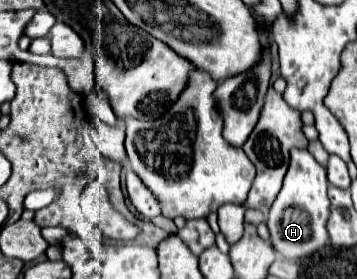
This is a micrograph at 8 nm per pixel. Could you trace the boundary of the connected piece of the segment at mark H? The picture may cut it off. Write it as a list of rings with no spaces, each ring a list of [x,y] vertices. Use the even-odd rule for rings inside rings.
[[[299,148],[291,150],[291,162],[283,180],[283,188],[277,194],[267,218],[271,246],[285,260],[295,260],[295,262],[315,254],[329,240],[325,226],[329,220],[329,212],[331,212],[331,204],[327,198],[325,168],[309,154],[309,150],[299,150]]]

